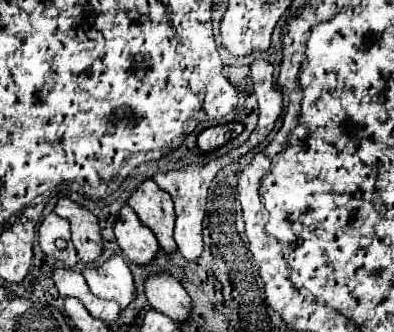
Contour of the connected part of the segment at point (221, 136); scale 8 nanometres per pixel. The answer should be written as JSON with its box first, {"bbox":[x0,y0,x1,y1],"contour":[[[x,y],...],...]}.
{"bbox":[197,121,243,153],"contour":[[[233,121],[233,123],[227,123],[227,125],[215,125],[215,127],[207,127],[199,133],[197,137],[197,145],[203,153],[211,151],[211,149],[217,149],[221,145],[225,145],[227,141],[231,141],[233,137],[237,137],[239,133],[243,131],[243,125]]]}

